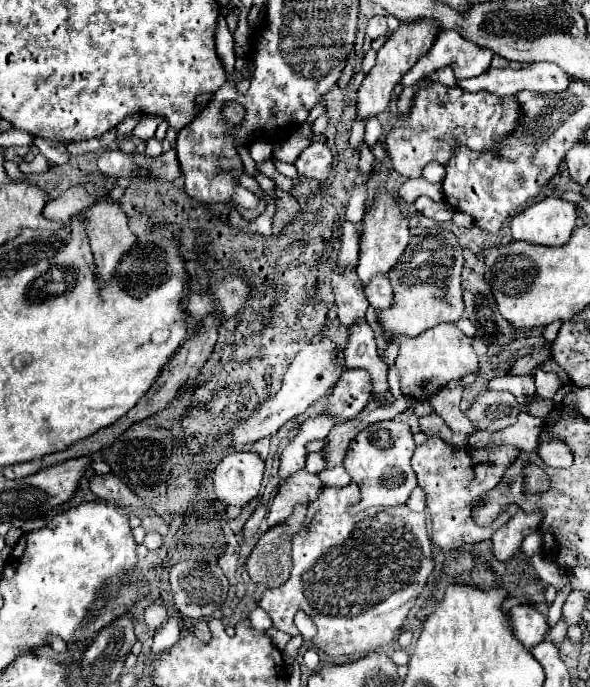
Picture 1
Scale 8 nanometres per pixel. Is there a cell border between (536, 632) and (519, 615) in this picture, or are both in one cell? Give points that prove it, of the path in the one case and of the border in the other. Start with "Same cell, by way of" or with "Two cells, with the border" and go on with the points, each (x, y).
Same cell, by way of (523, 628)

